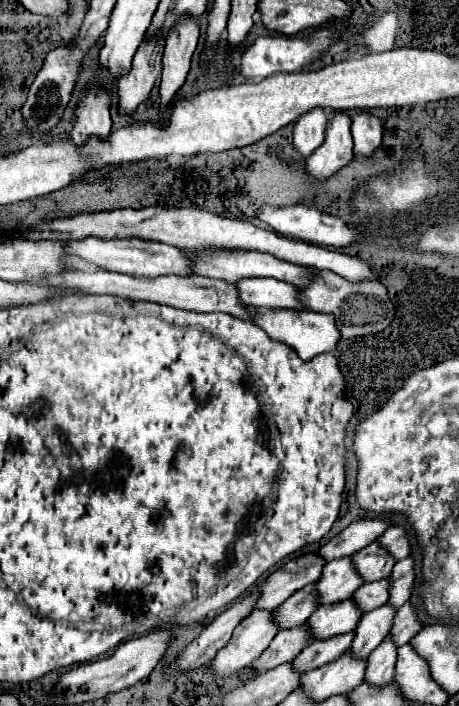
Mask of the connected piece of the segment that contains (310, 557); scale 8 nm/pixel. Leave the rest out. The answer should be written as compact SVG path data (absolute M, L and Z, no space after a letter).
M306 553L290 559L282 569L276 569L262 583L262 597L256 609L276 609L298 589L320 579L326 559L320 553Z

